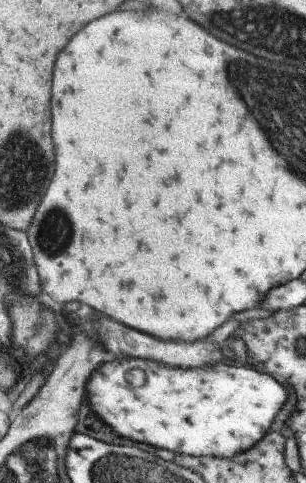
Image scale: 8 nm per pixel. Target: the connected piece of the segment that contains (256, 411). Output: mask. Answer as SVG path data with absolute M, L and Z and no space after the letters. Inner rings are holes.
M141 358L115 360L107 372L101 366L89 388L95 412L117 434L194 457L233 458L256 447L271 432L287 400L277 378L251 366L173 368ZM133 368L145 370L145 386L133 384Z

